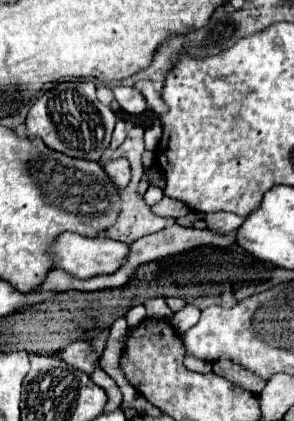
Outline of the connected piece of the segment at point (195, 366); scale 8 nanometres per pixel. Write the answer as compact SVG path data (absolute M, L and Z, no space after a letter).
M185 352L185 366L187 366L189 370L193 370L193 372L203 372L203 374L211 372L211 364L209 364L209 362L203 362L203 360L187 354L187 352Z

